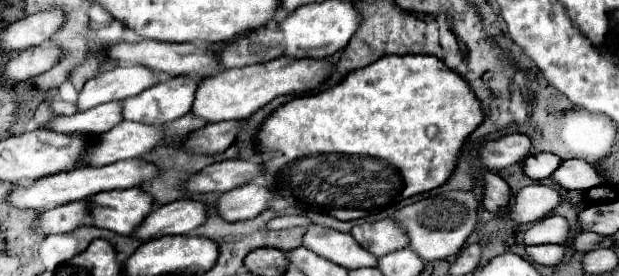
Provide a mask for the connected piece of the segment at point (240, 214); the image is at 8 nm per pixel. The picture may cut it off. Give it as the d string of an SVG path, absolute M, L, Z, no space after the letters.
M242 185L232 191L226 191L218 203L216 213L222 219L244 221L260 215L264 209L268 209L268 201L272 199L272 191L268 187L256 187L256 185Z

